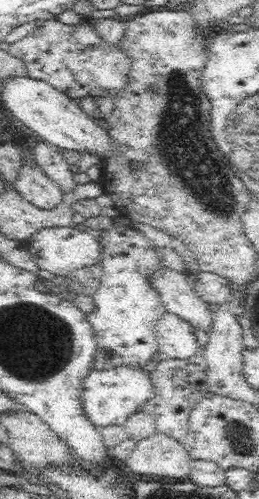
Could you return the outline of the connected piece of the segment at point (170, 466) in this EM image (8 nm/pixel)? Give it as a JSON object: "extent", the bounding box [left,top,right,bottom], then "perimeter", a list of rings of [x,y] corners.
{"extent":[126,433,193,478],"perimeter":[[[164,433],[139,440],[126,460],[126,466],[138,474],[184,478],[193,460],[181,441]]]}

